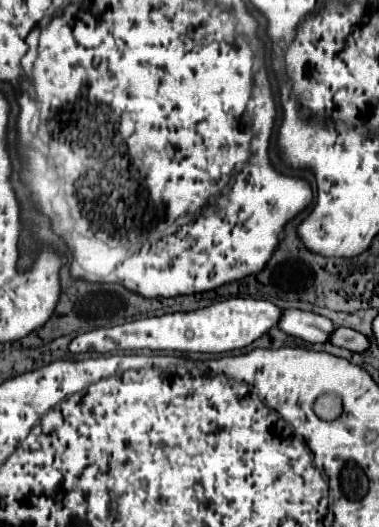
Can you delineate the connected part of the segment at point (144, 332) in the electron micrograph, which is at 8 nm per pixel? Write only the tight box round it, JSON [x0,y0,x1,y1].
[69,297,281,355]

